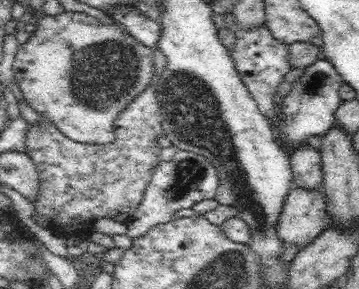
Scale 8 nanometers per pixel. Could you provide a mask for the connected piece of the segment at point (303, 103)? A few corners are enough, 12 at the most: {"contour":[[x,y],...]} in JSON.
{"contour":[[320,57],[279,105],[289,152],[335,126],[342,76]]}

